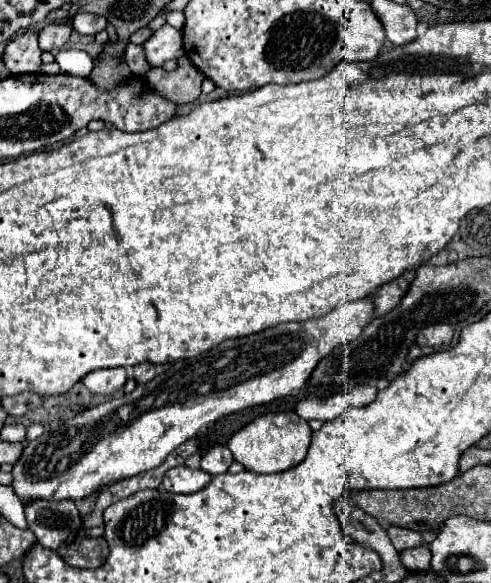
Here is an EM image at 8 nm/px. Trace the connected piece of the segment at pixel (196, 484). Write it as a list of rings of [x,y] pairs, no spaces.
[[[176,466],[166,472],[164,476],[164,490],[174,494],[192,494],[208,486],[212,476],[204,470],[192,470],[188,466]]]

